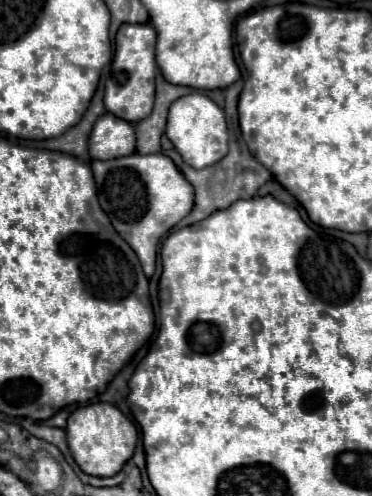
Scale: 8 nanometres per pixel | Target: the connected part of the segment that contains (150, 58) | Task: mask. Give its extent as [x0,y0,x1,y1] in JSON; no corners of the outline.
[104,23,156,123]

